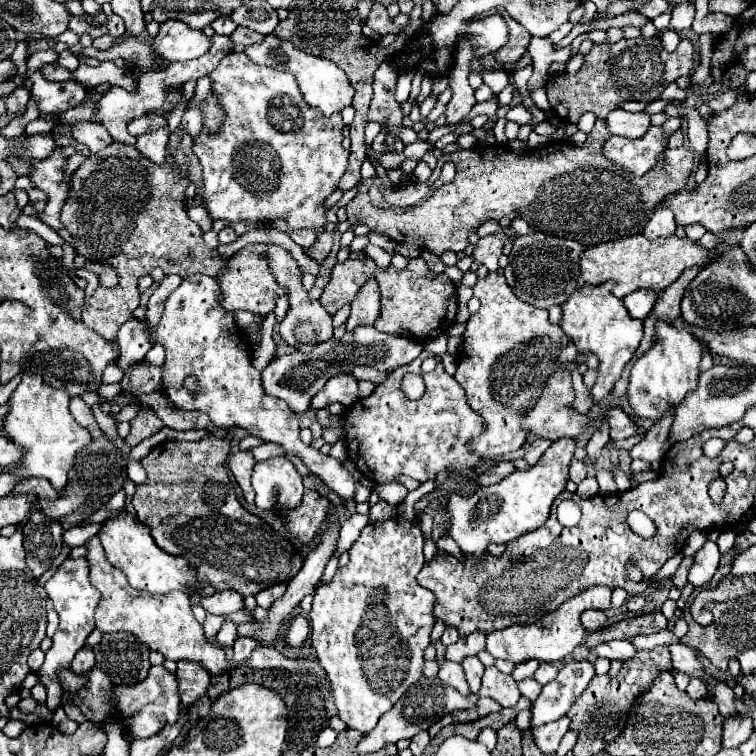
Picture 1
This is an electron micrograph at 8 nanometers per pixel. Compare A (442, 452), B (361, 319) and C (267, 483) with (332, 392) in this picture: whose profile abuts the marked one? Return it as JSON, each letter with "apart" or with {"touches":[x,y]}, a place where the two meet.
{"A":{"touches":[353,403]},"B":"apart","C":"apart"}

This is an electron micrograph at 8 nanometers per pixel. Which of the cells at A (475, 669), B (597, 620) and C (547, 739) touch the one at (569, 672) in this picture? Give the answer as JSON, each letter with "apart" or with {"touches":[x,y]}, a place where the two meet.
{"A":"apart","B":"apart","C":{"touches":[548,722]}}

